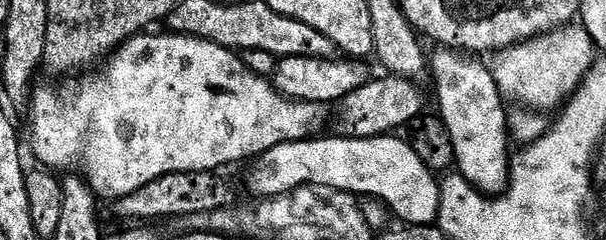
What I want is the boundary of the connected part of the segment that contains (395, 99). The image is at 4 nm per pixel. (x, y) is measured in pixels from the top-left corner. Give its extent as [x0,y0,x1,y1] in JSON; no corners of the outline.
[337,76,423,138]

